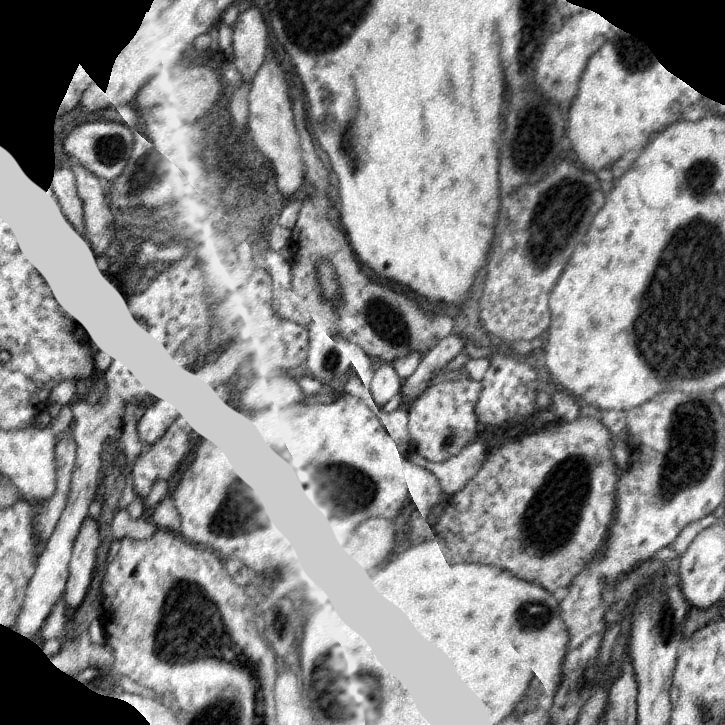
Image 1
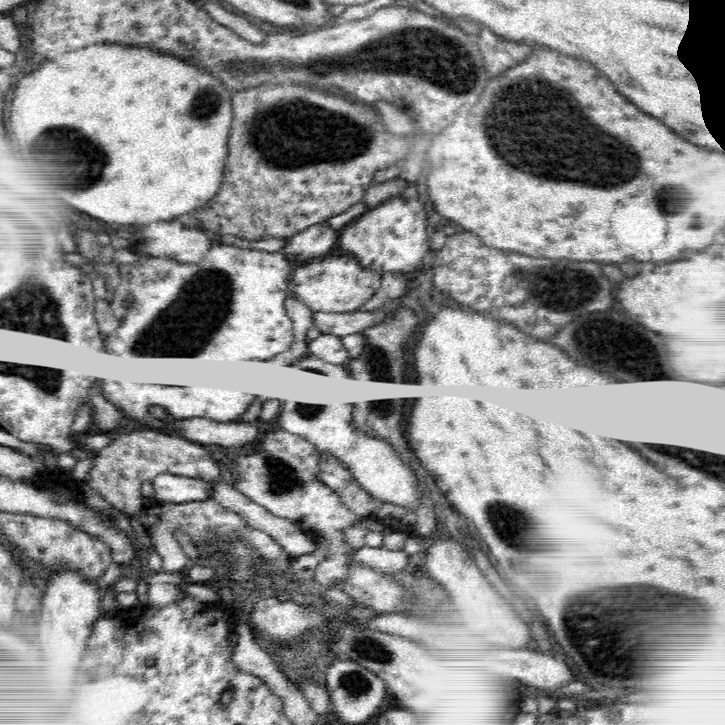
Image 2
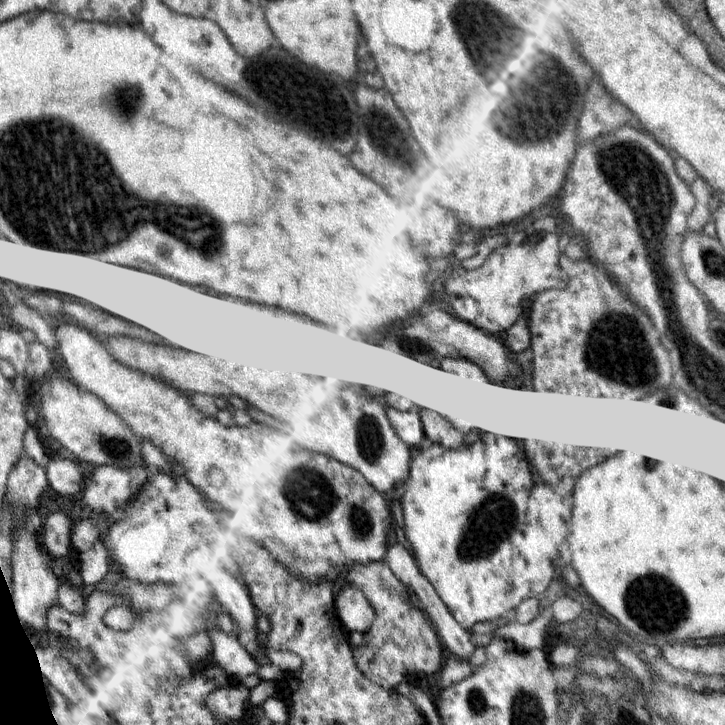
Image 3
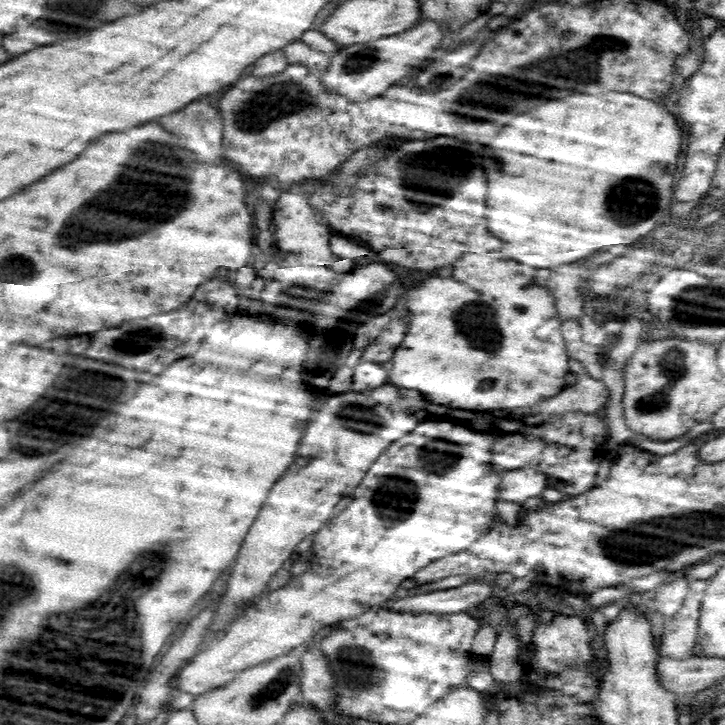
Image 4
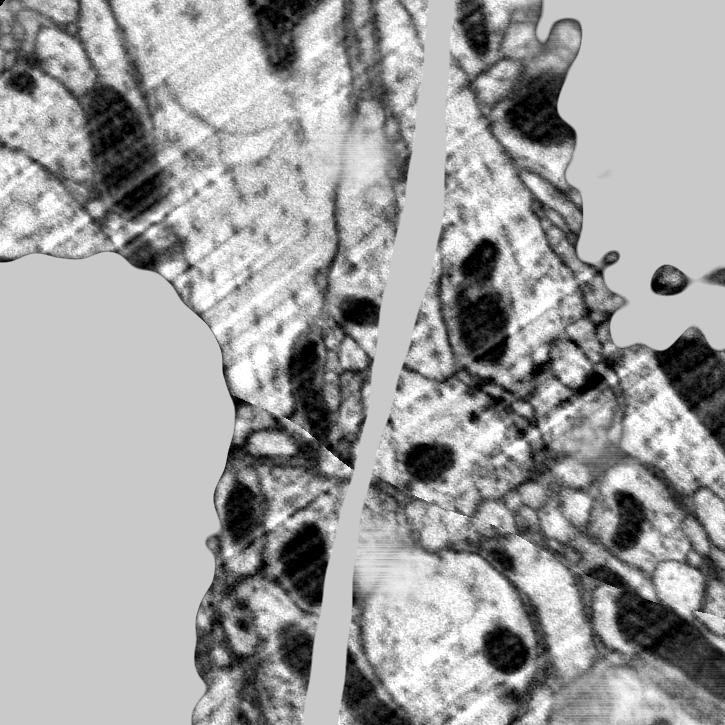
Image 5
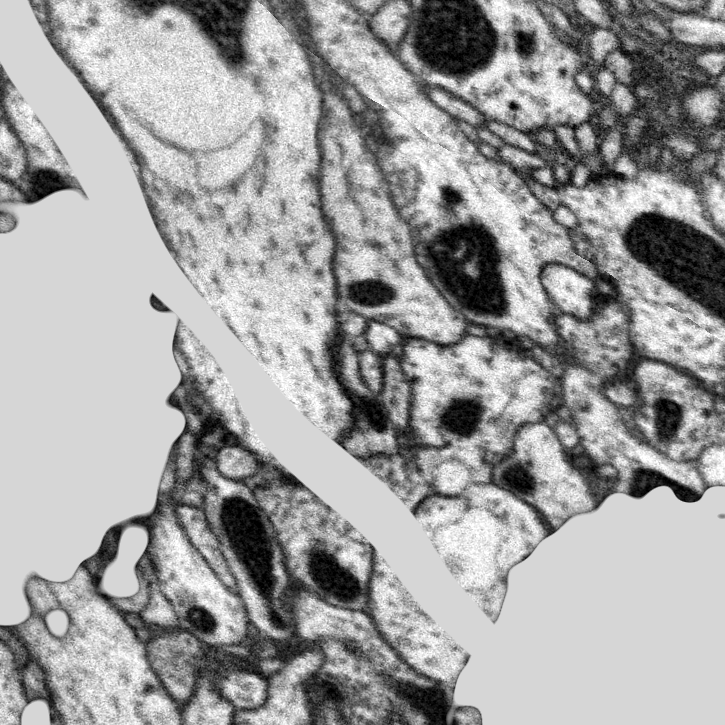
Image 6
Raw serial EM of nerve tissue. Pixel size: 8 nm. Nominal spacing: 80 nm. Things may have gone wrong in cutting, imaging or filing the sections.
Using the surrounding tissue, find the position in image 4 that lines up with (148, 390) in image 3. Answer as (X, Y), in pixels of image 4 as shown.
(252, 628)

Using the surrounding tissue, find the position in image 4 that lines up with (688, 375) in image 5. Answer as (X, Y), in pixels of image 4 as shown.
(631, 540)

